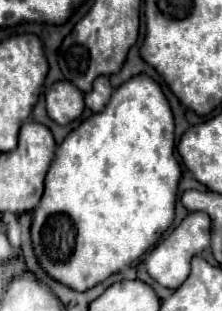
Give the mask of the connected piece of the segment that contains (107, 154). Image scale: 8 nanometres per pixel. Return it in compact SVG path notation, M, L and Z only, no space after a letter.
M140 73L114 89L104 111L82 121L56 149L56 159L46 175L42 201L32 217L32 243L42 269L56 281L76 291L86 291L108 275L118 273L146 253L172 225L180 163L174 155L174 117L160 85Z

